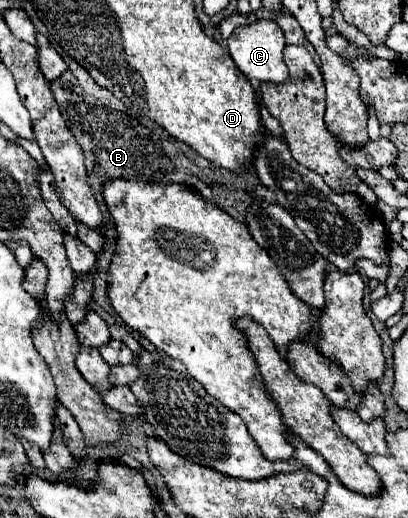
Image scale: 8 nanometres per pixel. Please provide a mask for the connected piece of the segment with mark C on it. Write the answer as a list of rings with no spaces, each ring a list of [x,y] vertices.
[[[253,20],[245,26],[235,28],[227,40],[227,48],[237,68],[249,80],[259,80],[259,82],[285,82],[287,80],[287,66],[283,62],[285,36],[279,24],[275,24],[273,20]]]

